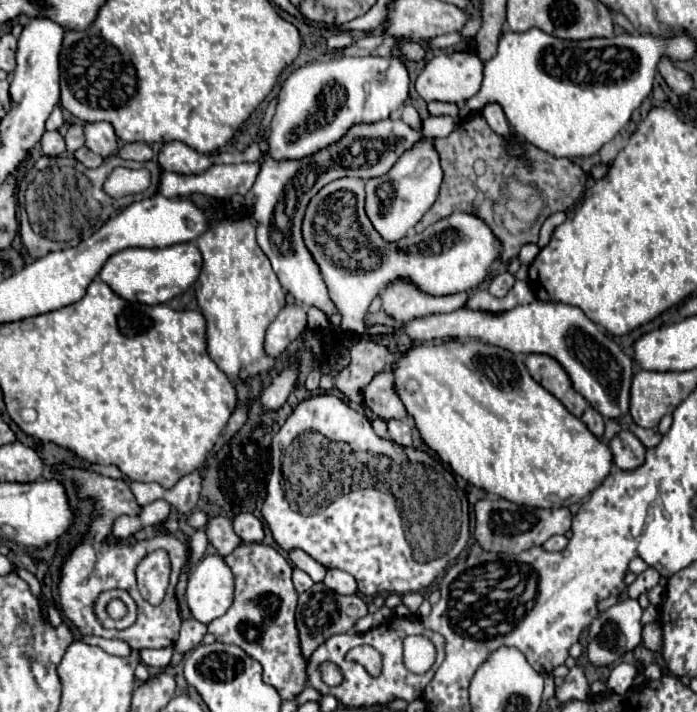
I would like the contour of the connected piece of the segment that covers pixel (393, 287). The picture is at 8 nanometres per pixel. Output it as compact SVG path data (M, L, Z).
M398 280L398 282L392 282L384 290L382 310L398 322L408 322L414 318L430 316L430 314L454 312L464 306L466 298L468 298L466 292L458 292L450 296L428 296L416 290L414 284L406 280Z

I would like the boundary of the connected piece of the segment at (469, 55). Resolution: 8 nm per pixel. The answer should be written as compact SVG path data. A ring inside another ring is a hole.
M452 52L452 54L436 54L430 58L416 80L416 90L420 98L426 102L440 100L440 102L454 102L462 104L472 98L482 84L482 62L474 52Z

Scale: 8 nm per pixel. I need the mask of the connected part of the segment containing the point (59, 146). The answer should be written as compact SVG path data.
M44 132L40 146L46 156L60 156L66 152L66 144L64 144L64 138L60 136L60 132Z

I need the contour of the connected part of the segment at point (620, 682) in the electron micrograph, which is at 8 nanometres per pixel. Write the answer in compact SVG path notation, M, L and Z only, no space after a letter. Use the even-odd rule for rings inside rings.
M622 662L618 664L610 678L608 678L608 688L614 692L614 694L624 694L624 690L628 690L632 686L632 680L636 676L636 672L642 668L642 662Z

